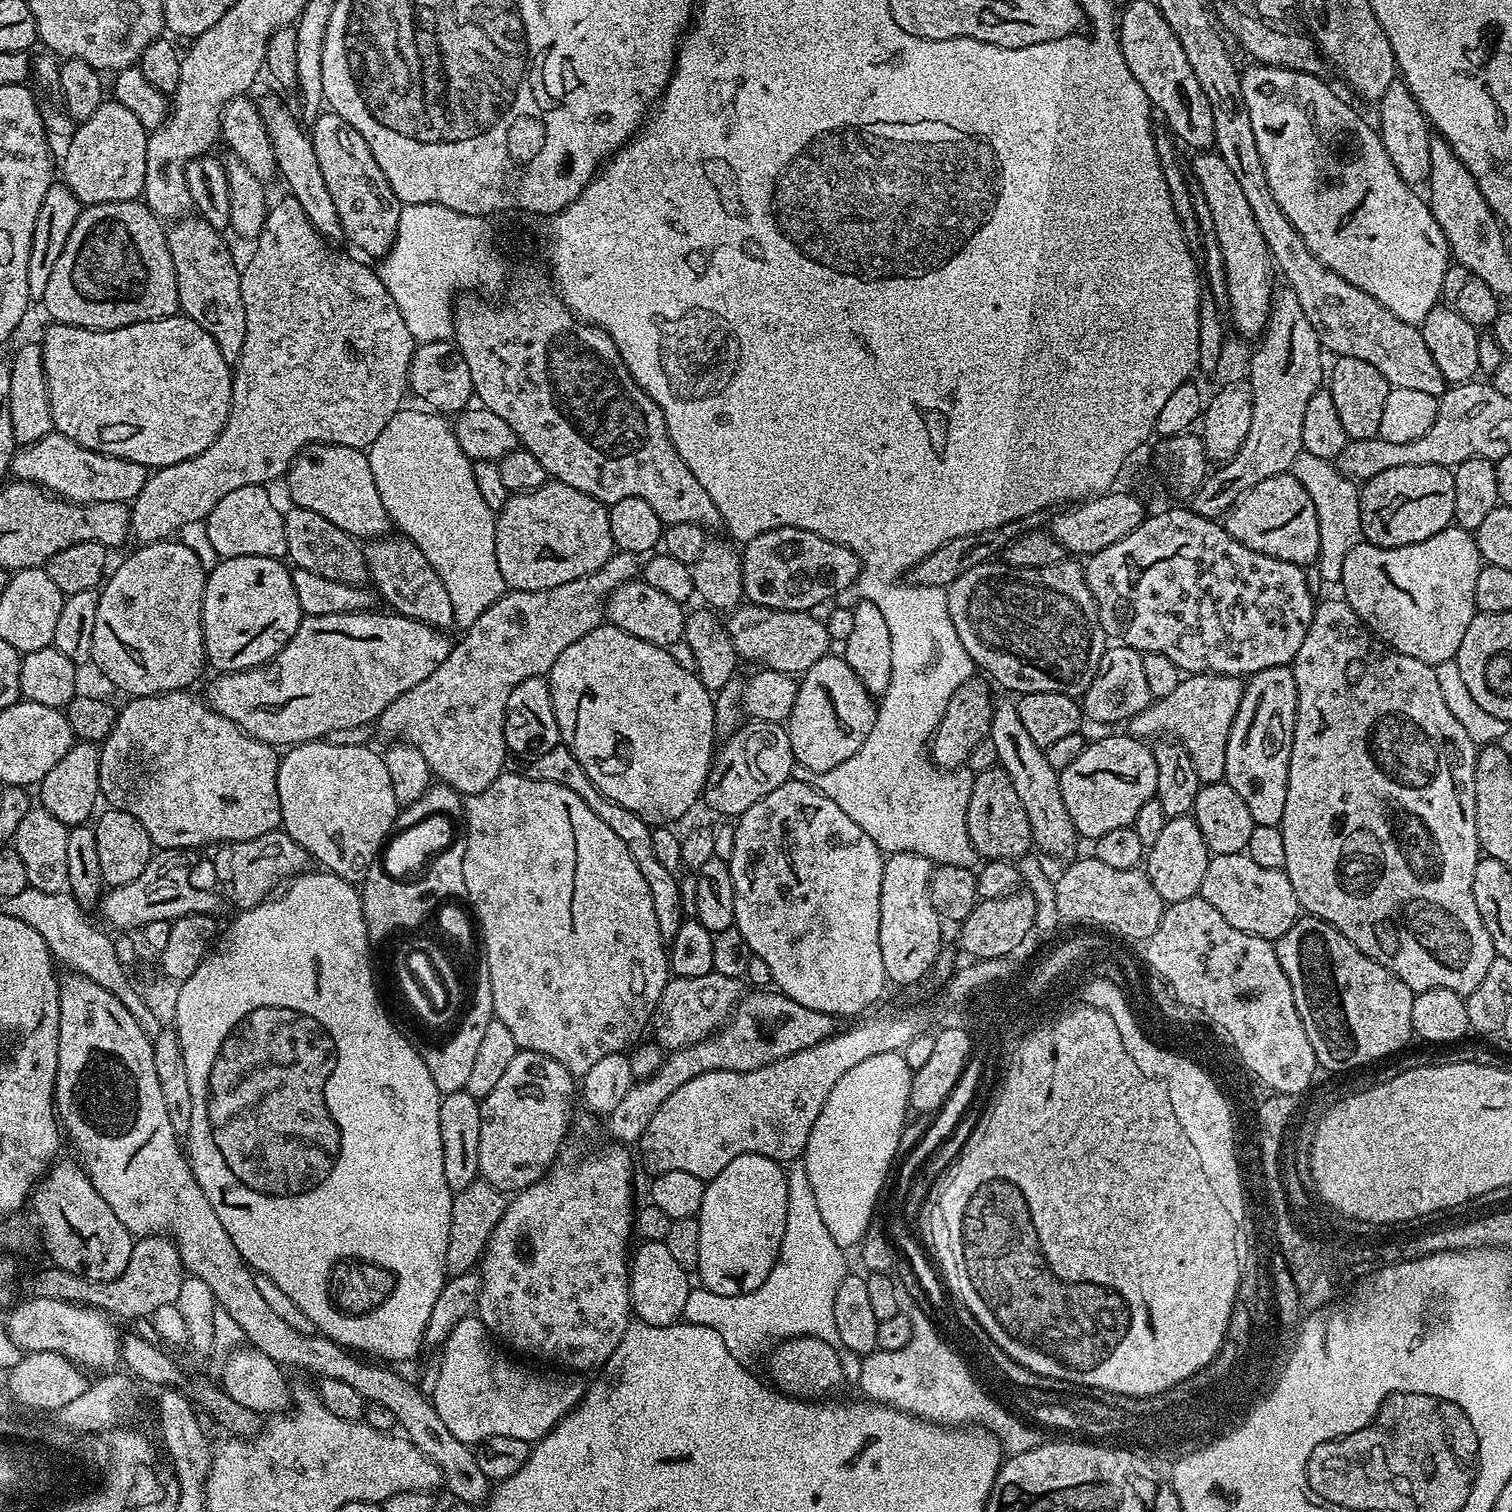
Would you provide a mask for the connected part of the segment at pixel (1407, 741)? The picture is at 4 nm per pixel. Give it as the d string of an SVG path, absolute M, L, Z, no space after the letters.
M1343 598L1321 599L1317 603L1310 630L1306 630L1306 638L1290 667L1298 690L1298 710L1286 786L1286 810L1278 827L1282 842L1286 845L1286 862L1282 870L1290 878L1290 886L1294 886L1294 894L1298 894L1301 909L1307 915L1316 916L1334 926L1350 943L1358 946L1362 954L1402 978L1402 982L1406 982L1413 993L1425 992L1431 988L1445 988L1461 994L1478 990L1482 978L1486 978L1486 970L1490 970L1490 962L1497 958L1494 942L1490 942L1490 934L1486 934L1482 914L1478 914L1478 906L1474 903L1472 889L1474 866L1478 866L1482 855L1476 829L1474 791L1478 745L1470 738L1470 734L1466 734L1466 730L1462 730L1462 725L1446 707L1442 690L1438 687L1435 667L1426 662L1418 662L1418 658L1398 654L1376 639Z

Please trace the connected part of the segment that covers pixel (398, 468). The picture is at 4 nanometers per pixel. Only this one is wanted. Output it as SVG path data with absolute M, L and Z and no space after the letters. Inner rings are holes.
M397 414L392 419L392 423L386 426L386 430L382 434L378 434L378 438L374 438L374 442L369 444L366 449L370 470L374 474L374 486L378 486L378 494L382 498L382 506L386 506L389 521L395 527L397 524L400 527L397 529L409 540L412 540L414 546L418 546L418 550L422 550L422 554L426 554L426 562L430 562L430 566L434 566L438 578L442 578L442 586L446 586L446 590L450 594L450 606L454 606L453 625L457 629L460 627L460 630L467 630L470 626L474 626L474 622L478 618L482 618L482 614L486 614L486 610L490 610L490 606L494 606L494 602L498 602L498 598L502 598L506 591L502 570L498 570L498 558L496 557L497 513L492 512L490 506L486 506L486 501L483 500L481 492L478 491L478 486L474 483L473 461L469 460L466 454L462 454L462 446L458 446L458 438L452 432L452 424L449 421L444 421L447 419L440 414L404 415Z

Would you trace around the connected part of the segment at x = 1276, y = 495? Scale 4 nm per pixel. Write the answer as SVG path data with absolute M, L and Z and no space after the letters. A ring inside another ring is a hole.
M1291 471L1274 474L1274 478L1250 486L1224 513L1222 523L1242 546L1250 546L1250 550L1258 550L1258 554L1270 554L1270 558L1282 558L1282 562L1301 566L1315 565L1318 558L1318 510L1314 510L1306 486L1302 486Z

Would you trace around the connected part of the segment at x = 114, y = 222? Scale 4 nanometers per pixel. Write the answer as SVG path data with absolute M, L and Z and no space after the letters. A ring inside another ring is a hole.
M139 199L130 201L106 202L105 204L90 204L81 211L78 222L74 222L74 230L70 230L70 238L66 238L66 246L62 246L62 254L54 265L50 274L50 283L46 286L46 294L42 307L52 315L51 319L58 324L69 324L79 328L99 328L100 330L114 330L122 326L130 326L134 322L150 322L161 320L167 316L174 316L180 312L180 299L178 298L178 282L174 274L174 262L170 258L168 249L168 234L161 217L149 210L148 205Z

